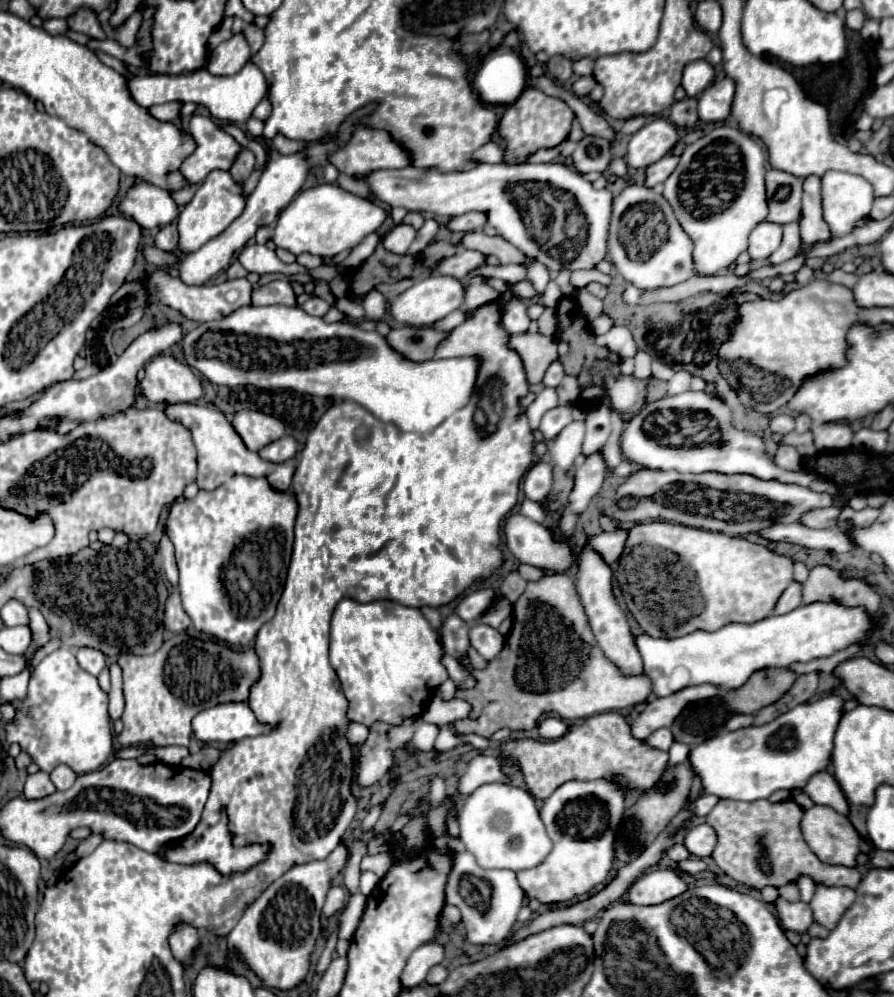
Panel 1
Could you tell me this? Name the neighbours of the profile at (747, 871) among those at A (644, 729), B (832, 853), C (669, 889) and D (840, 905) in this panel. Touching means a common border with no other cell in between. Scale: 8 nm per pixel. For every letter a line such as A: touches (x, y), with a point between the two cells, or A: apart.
A: apart
B: touches (814, 852)
C: apart
D: touches (836, 886)

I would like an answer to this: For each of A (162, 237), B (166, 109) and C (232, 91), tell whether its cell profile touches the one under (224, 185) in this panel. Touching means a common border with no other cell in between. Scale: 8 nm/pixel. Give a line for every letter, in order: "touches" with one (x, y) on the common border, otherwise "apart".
A: touches (178, 233)
B: apart
C: apart

